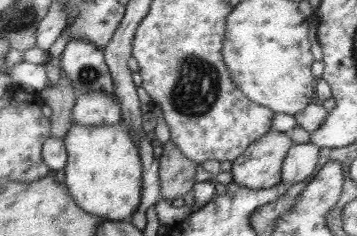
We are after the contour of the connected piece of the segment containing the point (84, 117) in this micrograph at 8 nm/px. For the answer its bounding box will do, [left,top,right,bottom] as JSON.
[73,92,121,126]

